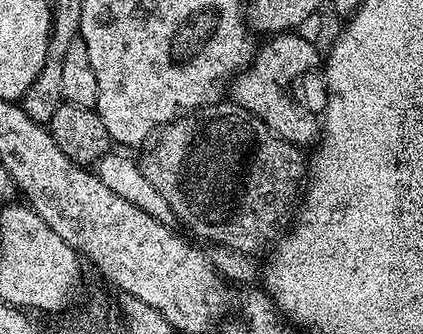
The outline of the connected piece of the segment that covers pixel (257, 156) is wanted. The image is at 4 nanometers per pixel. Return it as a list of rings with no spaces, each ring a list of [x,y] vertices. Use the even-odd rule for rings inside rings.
[[[234,102],[223,103],[209,104],[166,125],[158,133],[159,141],[157,136],[146,149],[147,157],[141,160],[142,172],[169,202],[178,223],[193,235],[208,240],[211,246],[255,254],[258,248],[266,249],[292,223],[293,209],[300,203],[301,189],[309,175],[309,164],[296,145],[274,134],[265,122]]]

